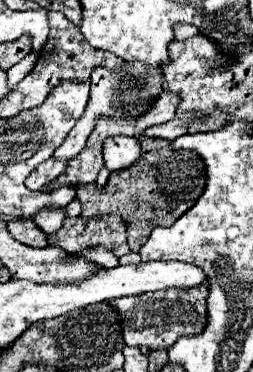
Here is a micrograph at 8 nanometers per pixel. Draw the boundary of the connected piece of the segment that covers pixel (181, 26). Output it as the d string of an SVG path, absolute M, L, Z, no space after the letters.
M176 23L174 25L174 35L176 35L176 41L184 41L188 37L198 35L198 29L192 27L192 25L186 25L186 23Z

